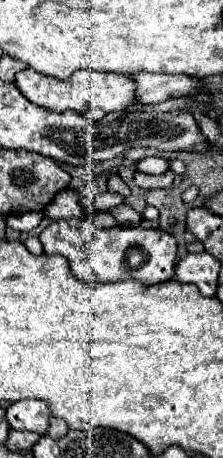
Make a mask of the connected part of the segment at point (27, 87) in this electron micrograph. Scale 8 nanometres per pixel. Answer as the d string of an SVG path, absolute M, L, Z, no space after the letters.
M26 68L16 74L16 86L24 94L24 98L50 112L74 110L86 114L90 108L102 108L106 112L126 112L130 106L134 106L134 94L136 94L136 82L132 78L96 70L78 70L74 78L62 82L58 78L38 74L34 68Z

